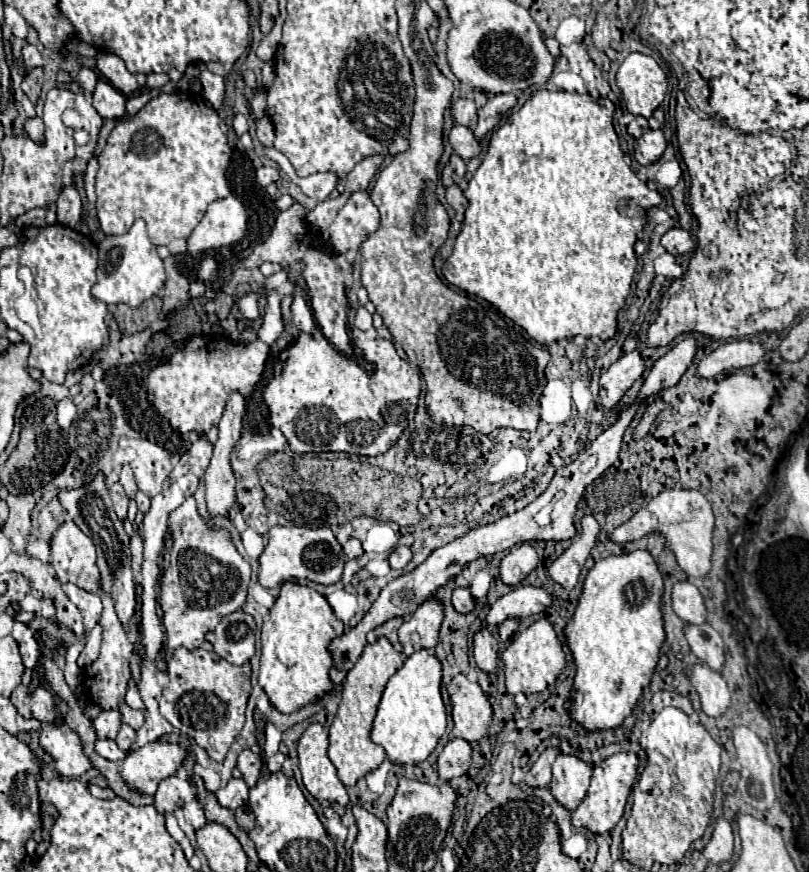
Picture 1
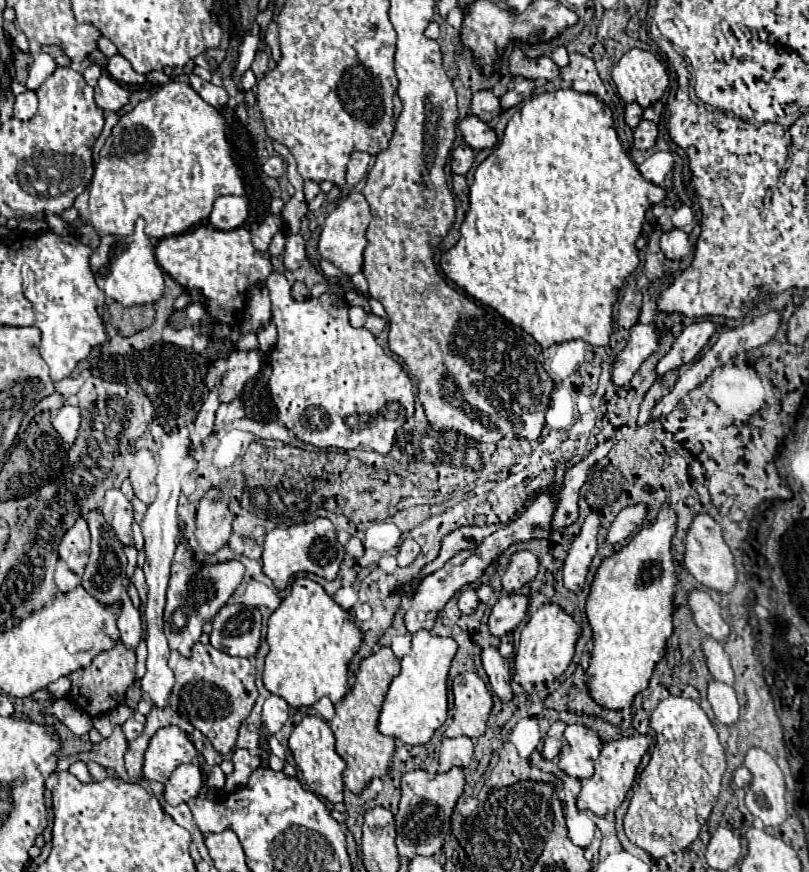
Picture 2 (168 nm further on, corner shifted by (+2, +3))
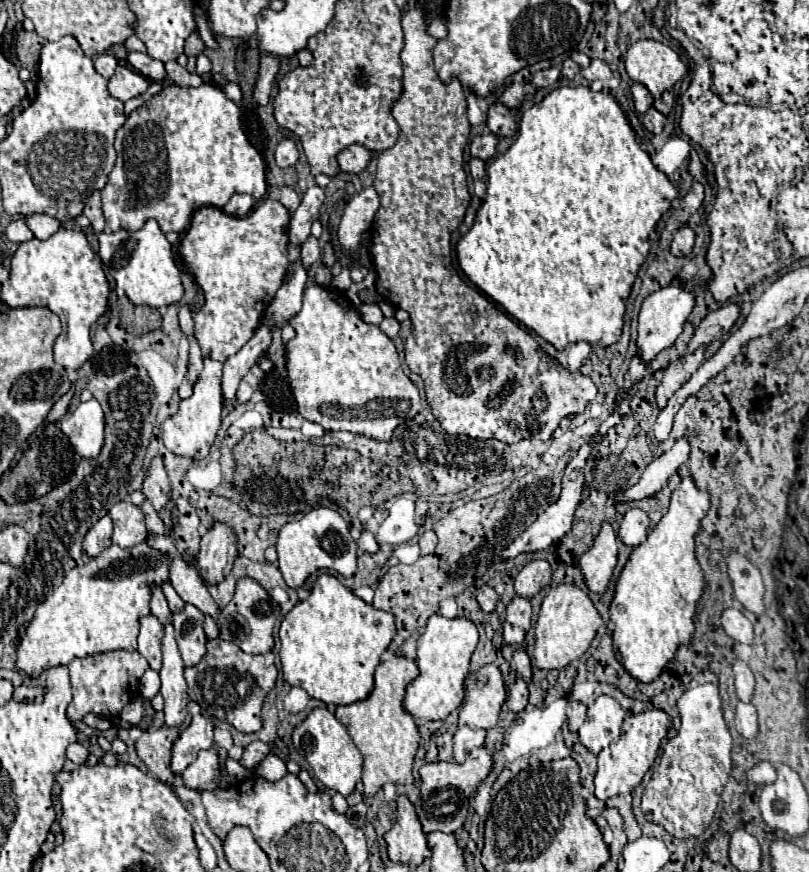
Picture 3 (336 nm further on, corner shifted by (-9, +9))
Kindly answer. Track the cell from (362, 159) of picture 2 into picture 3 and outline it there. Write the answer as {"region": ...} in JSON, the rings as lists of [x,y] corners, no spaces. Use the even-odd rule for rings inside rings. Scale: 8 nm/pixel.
{"region":[[[353,144],[337,156],[337,164],[339,164],[339,168],[343,168],[343,172],[359,174],[361,170],[365,170],[369,166],[369,150],[359,144]]]}

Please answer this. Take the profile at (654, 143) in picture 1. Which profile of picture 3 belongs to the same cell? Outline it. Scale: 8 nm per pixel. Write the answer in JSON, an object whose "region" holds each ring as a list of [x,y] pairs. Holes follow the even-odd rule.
{"region":[[[651,106],[651,108],[643,114],[643,124],[645,124],[645,128],[647,128],[649,132],[659,134],[659,132],[663,130],[663,126],[665,126],[665,116]]]}

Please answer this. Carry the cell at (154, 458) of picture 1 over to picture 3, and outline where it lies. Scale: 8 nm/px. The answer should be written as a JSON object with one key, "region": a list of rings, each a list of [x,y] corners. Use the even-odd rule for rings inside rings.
{"region":[[[155,456],[151,466],[149,466],[149,474],[143,482],[143,490],[147,500],[151,500],[153,508],[159,512],[163,508],[163,504],[167,504],[167,500],[171,498],[171,484],[169,484],[169,476],[165,472],[163,460],[161,456]]]}

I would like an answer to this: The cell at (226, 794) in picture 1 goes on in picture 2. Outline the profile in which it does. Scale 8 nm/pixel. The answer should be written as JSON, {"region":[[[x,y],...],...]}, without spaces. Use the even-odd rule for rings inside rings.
{"region":[[[214,766],[212,768],[212,776],[208,778],[208,786],[212,786],[212,788],[224,788],[224,784],[226,784],[226,774],[222,772],[220,766]]]}

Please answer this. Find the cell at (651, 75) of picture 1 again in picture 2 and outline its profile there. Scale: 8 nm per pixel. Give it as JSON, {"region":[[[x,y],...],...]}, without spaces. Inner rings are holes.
{"region":[[[638,48],[628,50],[618,60],[612,68],[612,80],[626,104],[638,102],[642,108],[660,100],[668,86],[666,68],[654,54]]]}

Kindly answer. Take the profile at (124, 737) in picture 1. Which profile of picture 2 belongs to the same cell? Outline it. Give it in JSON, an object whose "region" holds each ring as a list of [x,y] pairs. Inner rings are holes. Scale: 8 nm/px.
{"region":[[[130,718],[130,720],[126,720],[126,722],[122,724],[122,734],[124,734],[124,738],[130,742],[130,740],[134,740],[134,738],[140,736],[142,728],[144,728],[144,724],[140,724],[140,722],[136,722],[134,718]]]}

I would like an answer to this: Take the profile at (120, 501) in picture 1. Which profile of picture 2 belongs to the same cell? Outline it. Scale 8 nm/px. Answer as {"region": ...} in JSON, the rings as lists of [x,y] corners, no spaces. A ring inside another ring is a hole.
{"region":[[[112,488],[106,492],[102,514],[106,522],[110,522],[110,526],[114,528],[116,536],[124,542],[124,546],[128,546],[132,542],[132,528],[130,528],[132,504],[126,500],[126,496],[118,488]]]}

